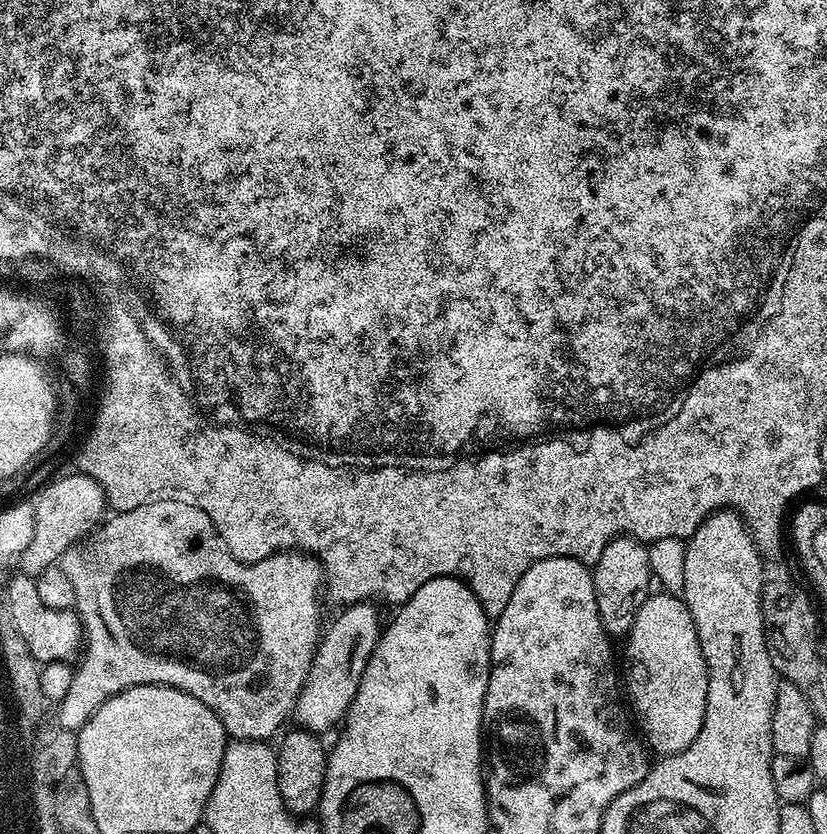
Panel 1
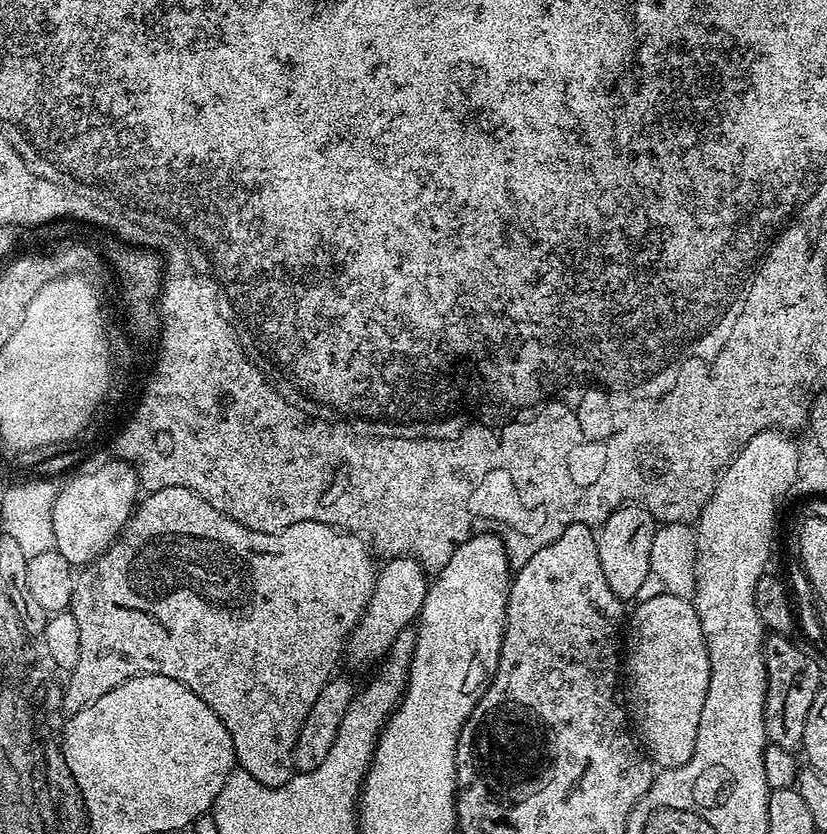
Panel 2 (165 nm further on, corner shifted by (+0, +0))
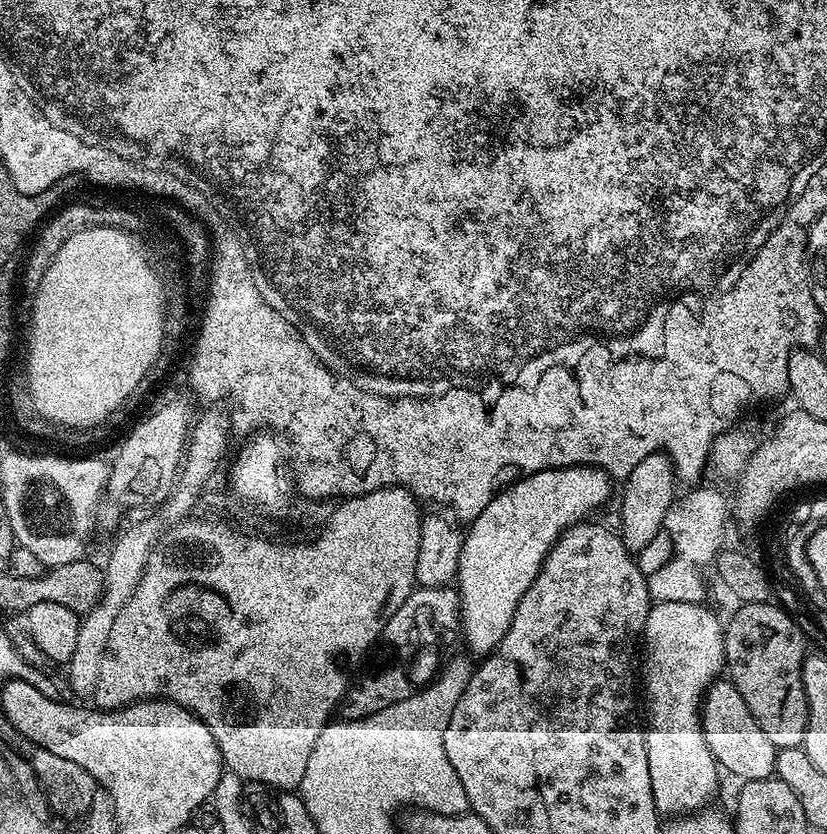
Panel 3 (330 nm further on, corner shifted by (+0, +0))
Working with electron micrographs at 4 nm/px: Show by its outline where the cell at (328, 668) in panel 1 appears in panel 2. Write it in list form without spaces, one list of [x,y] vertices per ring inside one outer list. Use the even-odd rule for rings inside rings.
[[[393,556],[383,561],[382,567],[376,573],[374,590],[370,594],[370,602],[364,607],[362,618],[357,622],[356,629],[348,638],[346,660],[356,668],[364,668],[367,664],[375,665],[387,656],[390,646],[400,639],[401,632],[407,632],[417,623],[422,606],[426,602],[426,594],[430,583],[429,573],[424,571],[413,556]]]

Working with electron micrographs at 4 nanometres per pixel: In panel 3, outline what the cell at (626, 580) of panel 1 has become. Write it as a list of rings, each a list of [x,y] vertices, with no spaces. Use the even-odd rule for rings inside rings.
[[[655,452],[634,470],[623,481],[624,493],[620,496],[620,528],[618,535],[624,541],[629,552],[637,554],[644,546],[651,542],[656,534],[664,531],[664,519],[670,509],[674,497],[677,495],[678,481],[672,466],[672,459],[663,452]]]

